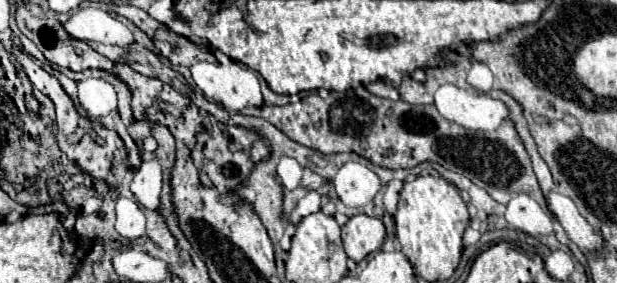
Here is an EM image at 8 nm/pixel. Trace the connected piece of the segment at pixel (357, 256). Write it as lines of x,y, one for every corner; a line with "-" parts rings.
355,215
343,225
343,247
347,257
355,263
363,261
373,251
379,251
383,241
385,225
377,217

